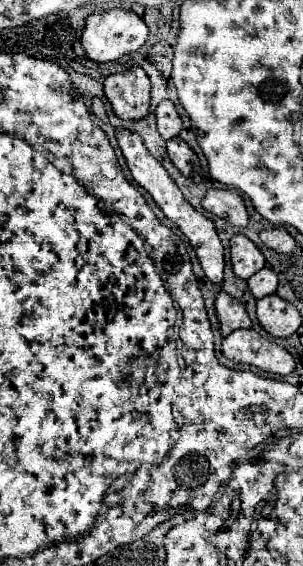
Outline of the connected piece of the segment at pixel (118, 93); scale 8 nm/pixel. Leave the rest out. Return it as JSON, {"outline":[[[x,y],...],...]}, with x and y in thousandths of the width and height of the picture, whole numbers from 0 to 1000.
{"outline":[[[472,120],[366,131],[347,141],[347,170],[399,212],[465,212],[492,201],[498,145]]]}

